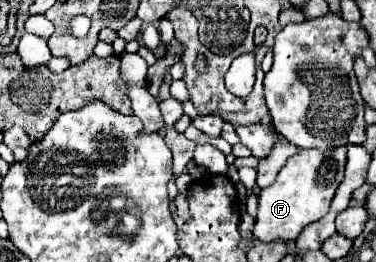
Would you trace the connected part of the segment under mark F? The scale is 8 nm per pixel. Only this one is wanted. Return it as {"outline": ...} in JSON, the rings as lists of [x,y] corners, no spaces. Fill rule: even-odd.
{"outline":[[[333,146],[329,150],[299,150],[287,160],[279,170],[275,182],[261,190],[259,194],[259,212],[253,228],[253,236],[263,242],[271,238],[281,238],[285,242],[295,240],[305,226],[323,218],[329,210],[333,194],[343,180],[347,164],[347,146]]]}

